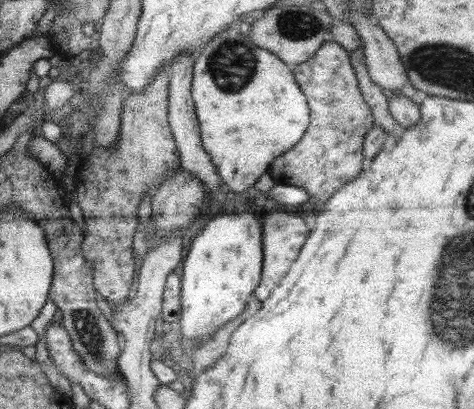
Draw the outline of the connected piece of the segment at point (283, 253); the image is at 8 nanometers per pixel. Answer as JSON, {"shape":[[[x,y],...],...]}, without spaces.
{"shape":[[[274,212],[274,214],[266,214],[262,222],[263,226],[263,263],[260,283],[254,289],[254,297],[258,301],[264,302],[270,296],[273,288],[280,284],[280,280],[289,271],[292,262],[296,260],[302,244],[308,238],[308,228],[299,216],[290,216],[286,212]]]}

